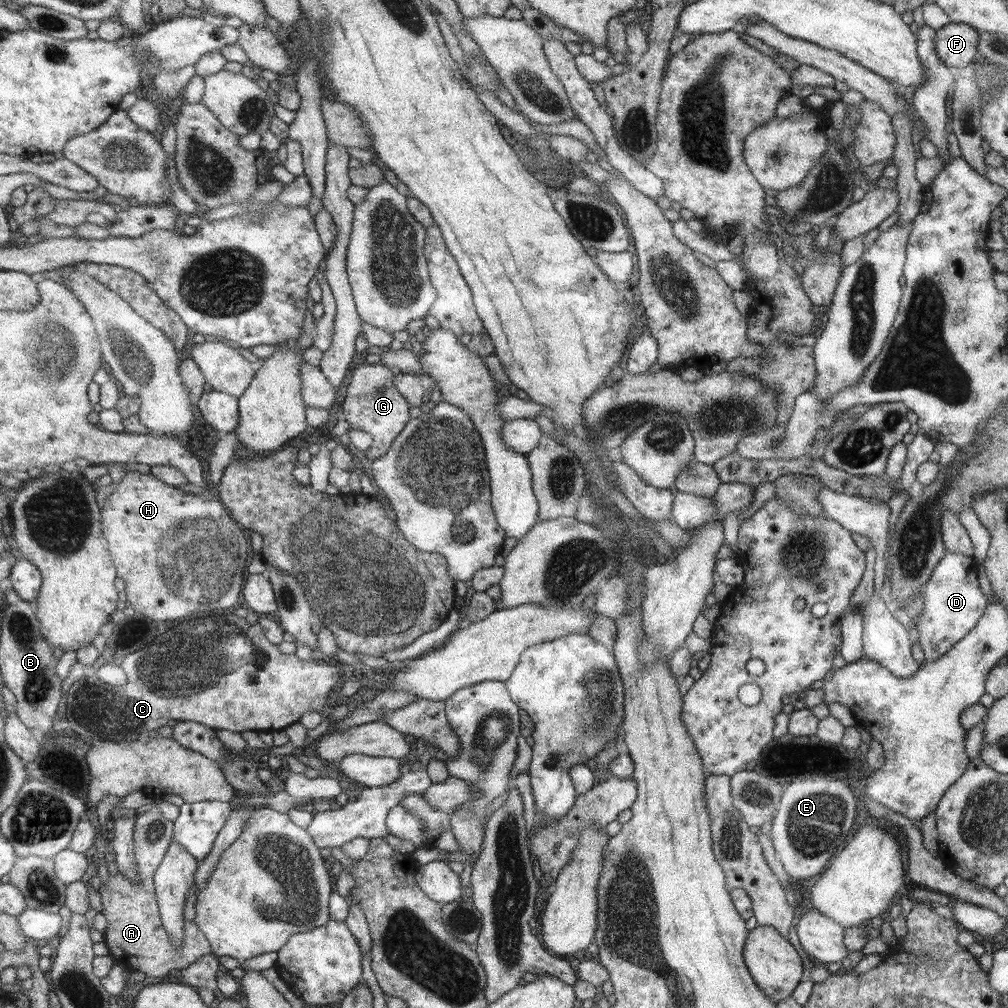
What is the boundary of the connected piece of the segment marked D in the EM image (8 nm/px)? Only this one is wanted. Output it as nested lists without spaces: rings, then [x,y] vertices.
[[[954,552],[943,554],[923,584],[921,592],[924,603],[922,612],[915,619],[916,643],[923,652],[923,662],[935,663],[954,643],[959,642],[974,628],[991,597],[983,595],[979,589],[974,560],[970,556]]]

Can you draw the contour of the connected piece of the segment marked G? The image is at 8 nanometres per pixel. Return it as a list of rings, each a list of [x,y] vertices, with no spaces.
[[[364,363],[352,372],[352,379],[346,388],[346,397],[342,404],[340,414],[347,419],[353,429],[364,430],[373,436],[373,444],[365,453],[370,462],[385,456],[395,442],[395,439],[405,430],[411,420],[411,407],[413,406],[395,384],[393,371],[378,363]]]

